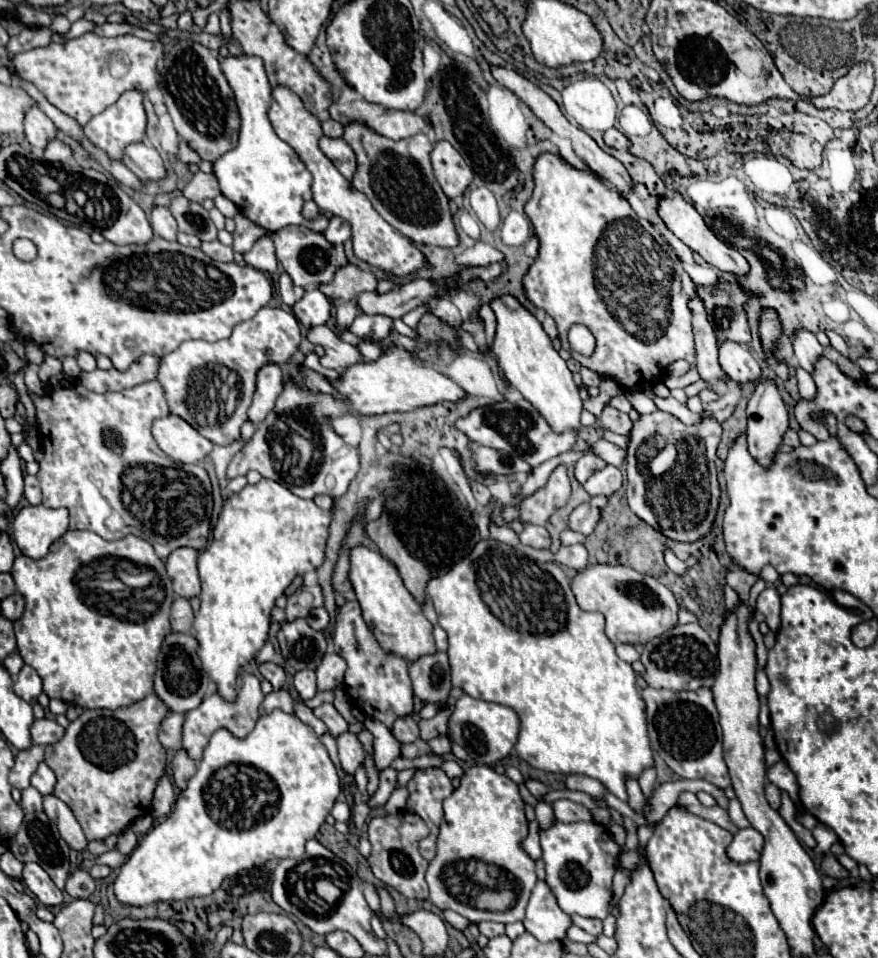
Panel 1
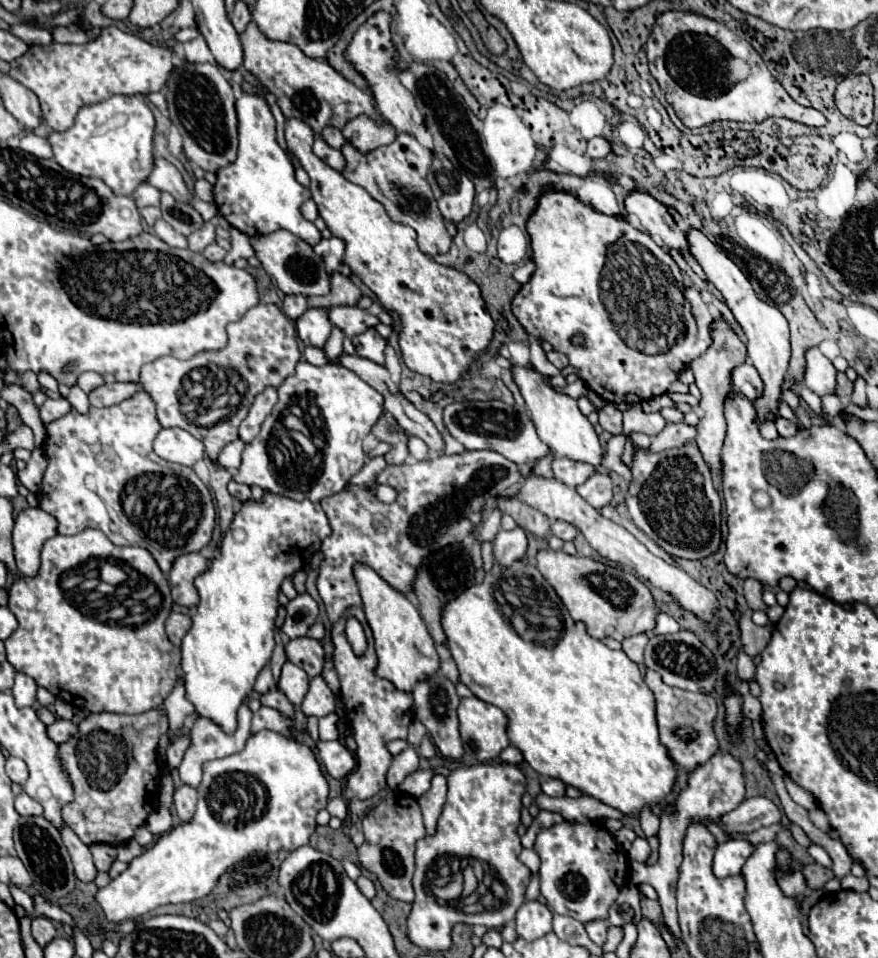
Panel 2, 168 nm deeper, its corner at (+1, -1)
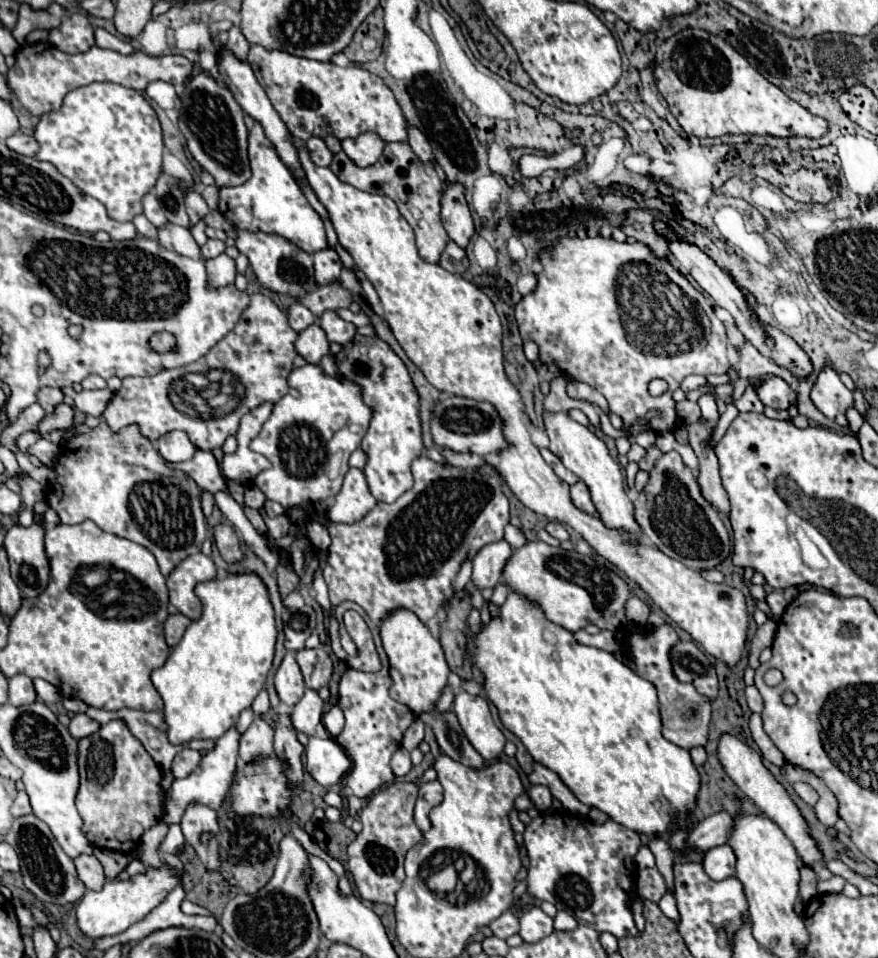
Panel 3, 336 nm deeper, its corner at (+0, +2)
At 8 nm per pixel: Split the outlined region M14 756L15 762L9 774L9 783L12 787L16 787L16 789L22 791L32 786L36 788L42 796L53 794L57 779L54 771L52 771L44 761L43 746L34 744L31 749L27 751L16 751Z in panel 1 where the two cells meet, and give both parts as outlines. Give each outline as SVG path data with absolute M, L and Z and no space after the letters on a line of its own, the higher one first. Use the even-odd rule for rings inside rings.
M34 744L27 751L16 751L15 762L9 774L9 783L20 791L31 787L31 778L38 764L44 760L43 746Z
M43 760L38 764L37 772L32 775L31 786L36 788L42 796L45 796L53 794L56 783L54 771Z

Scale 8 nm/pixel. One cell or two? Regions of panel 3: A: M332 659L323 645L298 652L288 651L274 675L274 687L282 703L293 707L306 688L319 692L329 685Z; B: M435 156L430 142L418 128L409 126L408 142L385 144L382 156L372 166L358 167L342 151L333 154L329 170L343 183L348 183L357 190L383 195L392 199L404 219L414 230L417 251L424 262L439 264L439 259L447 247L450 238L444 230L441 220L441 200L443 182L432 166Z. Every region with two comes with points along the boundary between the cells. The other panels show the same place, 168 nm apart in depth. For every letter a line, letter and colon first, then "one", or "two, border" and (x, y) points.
A: two, border (296, 652), (295, 660), (300, 669), (303, 683), (307, 687)
B: two, border (407, 142), (412, 152), (422, 162), (431, 165)

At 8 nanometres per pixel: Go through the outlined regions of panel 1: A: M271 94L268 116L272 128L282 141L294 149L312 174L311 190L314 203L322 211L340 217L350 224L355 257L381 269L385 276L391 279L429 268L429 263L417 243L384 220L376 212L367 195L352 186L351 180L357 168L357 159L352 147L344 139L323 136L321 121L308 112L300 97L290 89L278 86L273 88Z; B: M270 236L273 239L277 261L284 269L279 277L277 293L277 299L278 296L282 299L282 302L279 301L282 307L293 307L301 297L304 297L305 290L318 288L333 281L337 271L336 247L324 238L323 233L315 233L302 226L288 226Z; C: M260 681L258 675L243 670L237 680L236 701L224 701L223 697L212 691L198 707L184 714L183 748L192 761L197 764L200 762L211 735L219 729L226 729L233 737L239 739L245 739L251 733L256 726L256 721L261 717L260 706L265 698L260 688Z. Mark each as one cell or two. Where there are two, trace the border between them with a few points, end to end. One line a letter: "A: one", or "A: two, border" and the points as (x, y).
A: two, border (322, 135), (318, 140), (319, 149), (350, 180)
B: two, border (284, 271), (297, 286), (305, 289)
C: one

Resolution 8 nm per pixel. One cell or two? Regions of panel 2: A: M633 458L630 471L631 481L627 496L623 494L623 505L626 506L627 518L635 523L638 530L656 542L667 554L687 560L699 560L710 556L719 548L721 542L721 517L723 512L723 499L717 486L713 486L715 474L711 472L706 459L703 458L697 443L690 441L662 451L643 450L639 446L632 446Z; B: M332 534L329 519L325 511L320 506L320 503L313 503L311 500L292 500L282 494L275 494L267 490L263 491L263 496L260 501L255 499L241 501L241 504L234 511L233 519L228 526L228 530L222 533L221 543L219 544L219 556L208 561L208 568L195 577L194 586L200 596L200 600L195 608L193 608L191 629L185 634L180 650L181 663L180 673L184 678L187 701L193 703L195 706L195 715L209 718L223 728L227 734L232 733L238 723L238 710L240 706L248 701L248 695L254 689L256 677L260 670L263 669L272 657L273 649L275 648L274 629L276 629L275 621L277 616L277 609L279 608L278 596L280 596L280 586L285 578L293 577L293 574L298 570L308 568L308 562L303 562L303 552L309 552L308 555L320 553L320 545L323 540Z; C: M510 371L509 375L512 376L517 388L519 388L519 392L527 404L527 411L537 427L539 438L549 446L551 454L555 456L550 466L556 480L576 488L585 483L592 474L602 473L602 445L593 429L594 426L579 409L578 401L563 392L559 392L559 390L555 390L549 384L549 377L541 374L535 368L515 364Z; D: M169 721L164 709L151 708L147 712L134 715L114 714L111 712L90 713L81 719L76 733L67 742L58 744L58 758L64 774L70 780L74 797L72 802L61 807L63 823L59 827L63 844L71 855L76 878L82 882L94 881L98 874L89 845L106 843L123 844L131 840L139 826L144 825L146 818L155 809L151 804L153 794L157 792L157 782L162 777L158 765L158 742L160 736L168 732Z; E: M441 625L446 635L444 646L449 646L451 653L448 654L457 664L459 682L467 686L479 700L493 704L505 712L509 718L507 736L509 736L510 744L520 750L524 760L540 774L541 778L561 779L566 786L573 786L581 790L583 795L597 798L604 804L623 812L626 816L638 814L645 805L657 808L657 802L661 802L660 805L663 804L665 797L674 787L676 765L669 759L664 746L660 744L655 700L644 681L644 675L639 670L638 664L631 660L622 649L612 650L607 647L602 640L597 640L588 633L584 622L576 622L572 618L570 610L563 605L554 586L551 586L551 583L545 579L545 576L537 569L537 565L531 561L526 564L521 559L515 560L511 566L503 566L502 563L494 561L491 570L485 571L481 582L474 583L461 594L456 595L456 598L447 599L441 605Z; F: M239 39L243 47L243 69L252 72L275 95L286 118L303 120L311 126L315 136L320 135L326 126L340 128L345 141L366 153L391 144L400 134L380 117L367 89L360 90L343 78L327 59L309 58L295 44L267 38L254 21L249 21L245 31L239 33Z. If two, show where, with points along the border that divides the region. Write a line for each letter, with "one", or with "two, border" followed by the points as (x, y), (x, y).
A: one
B: one
C: two, border (555, 456), (559, 455), (577, 461), (586, 461), (595, 468), (596, 472)
D: two, border (63, 822), (75, 834), (88, 846)
E: one
F: two, border (384, 121), (378, 122), (367, 113), (360, 113), (352, 117), (342, 128)

